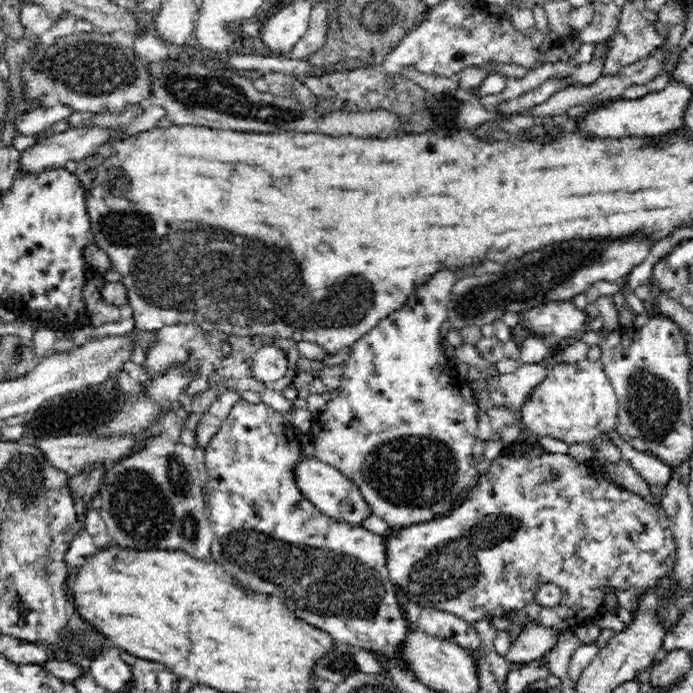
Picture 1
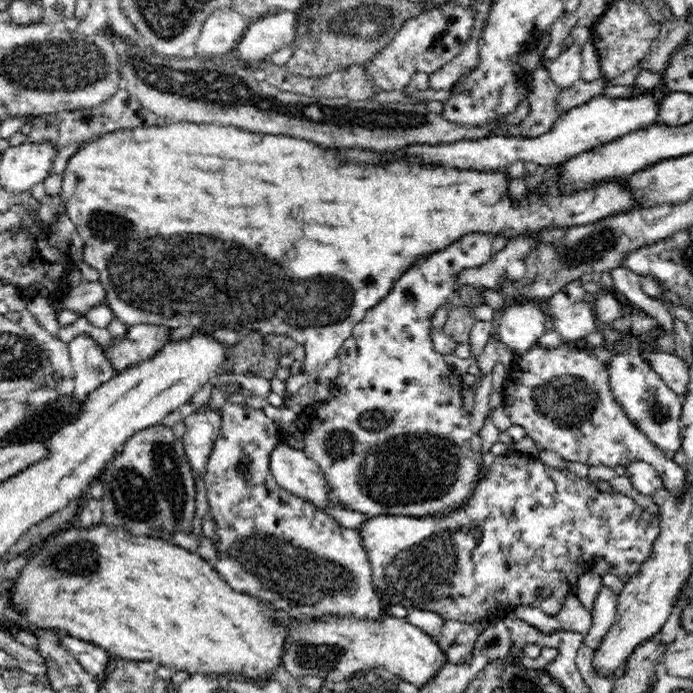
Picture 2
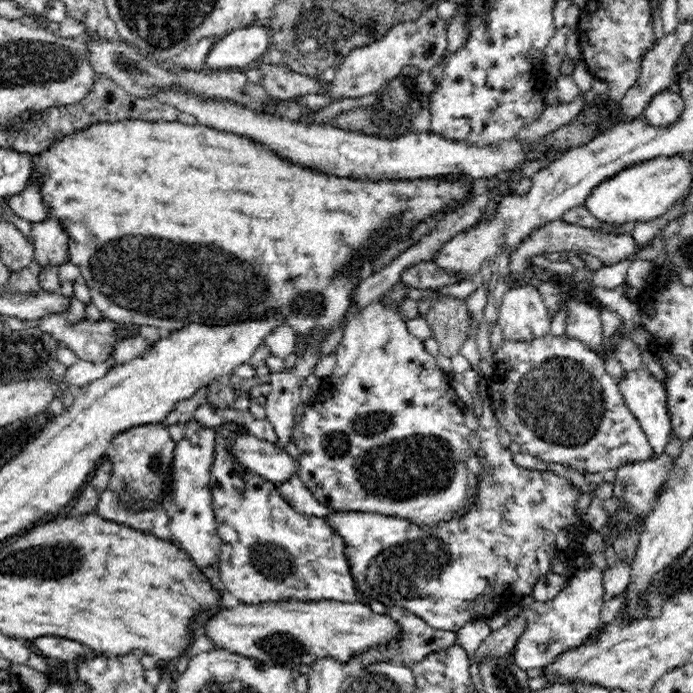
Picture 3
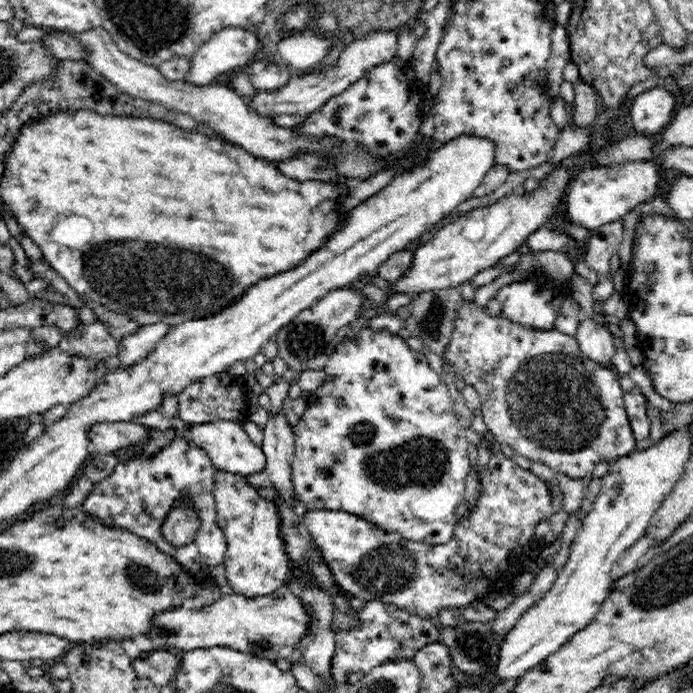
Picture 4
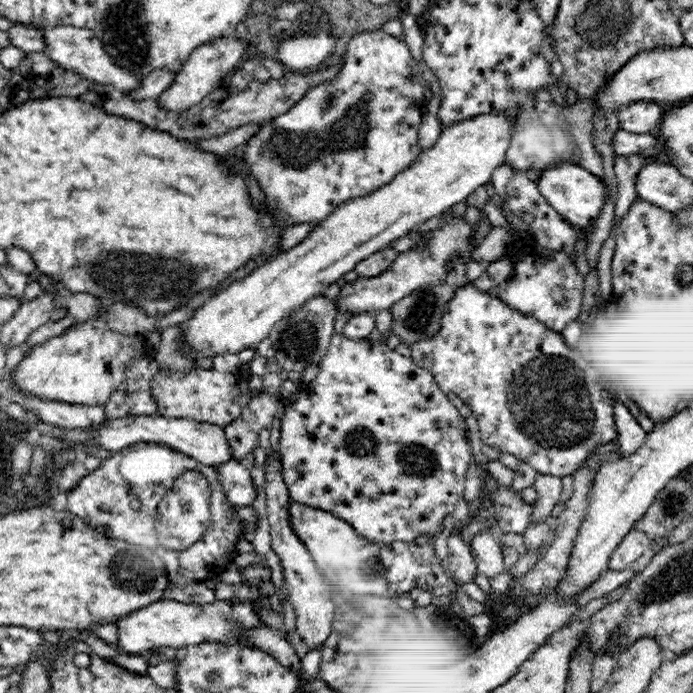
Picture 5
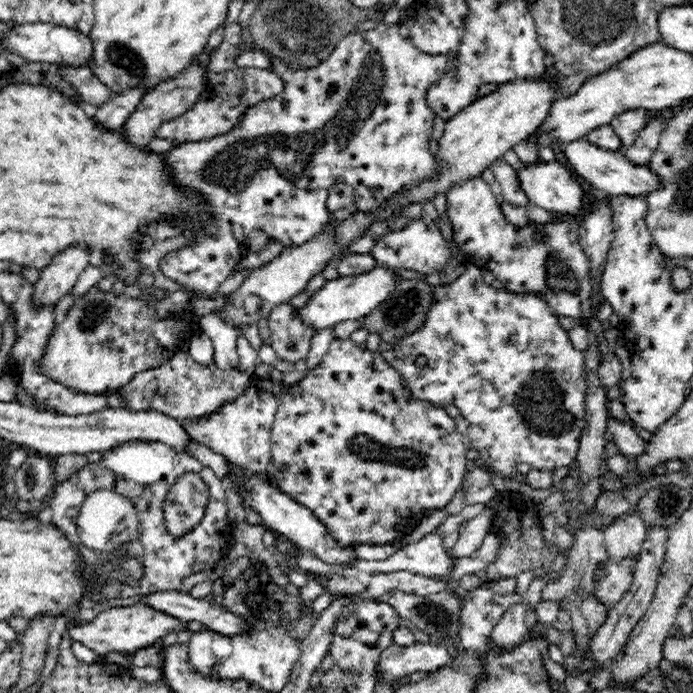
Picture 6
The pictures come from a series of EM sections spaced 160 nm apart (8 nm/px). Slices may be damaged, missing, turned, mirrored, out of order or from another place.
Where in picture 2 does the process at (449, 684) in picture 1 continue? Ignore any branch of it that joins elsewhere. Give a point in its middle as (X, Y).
(334, 649)

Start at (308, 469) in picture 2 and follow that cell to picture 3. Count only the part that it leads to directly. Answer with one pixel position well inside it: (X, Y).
(268, 461)

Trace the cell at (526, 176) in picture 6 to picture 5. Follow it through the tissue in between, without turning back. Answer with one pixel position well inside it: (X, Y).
(576, 193)

